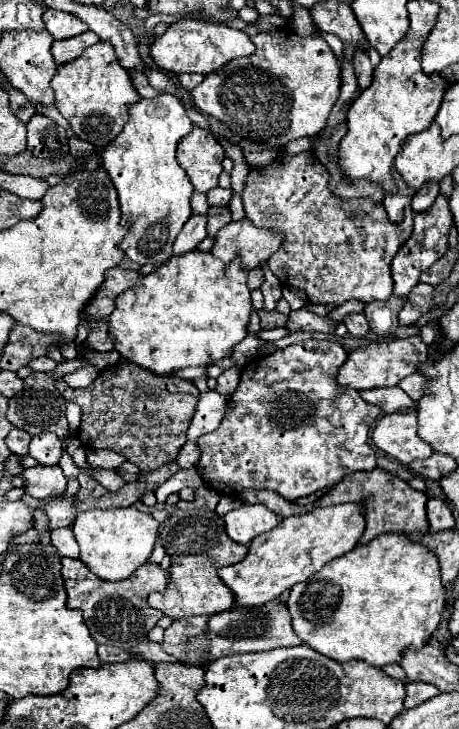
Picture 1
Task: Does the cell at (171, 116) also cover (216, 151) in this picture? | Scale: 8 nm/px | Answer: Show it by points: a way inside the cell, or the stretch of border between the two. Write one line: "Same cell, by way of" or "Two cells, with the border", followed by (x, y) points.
Two cells, with the border (193, 126), (193, 131), (178, 143), (177, 160), (186, 170), (186, 175), (190, 178), (190, 183), (192, 183), (192, 187), (195, 190)

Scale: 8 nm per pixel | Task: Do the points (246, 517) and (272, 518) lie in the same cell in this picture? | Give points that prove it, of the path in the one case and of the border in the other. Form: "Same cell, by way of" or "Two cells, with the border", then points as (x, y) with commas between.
Same cell, by way of (257, 517)

